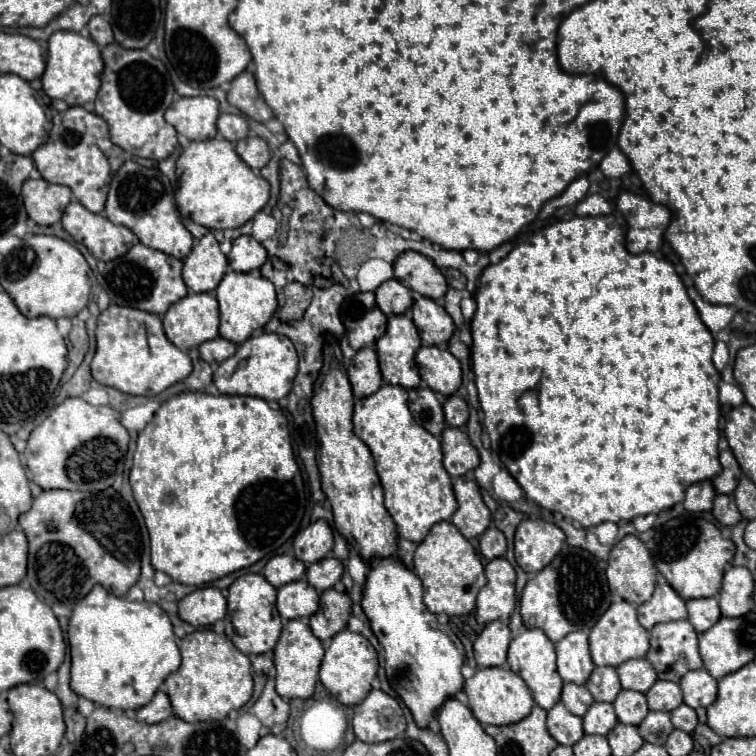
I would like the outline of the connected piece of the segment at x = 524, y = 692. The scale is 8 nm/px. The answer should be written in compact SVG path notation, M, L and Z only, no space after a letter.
M482 668L476 670L472 678L464 682L464 692L468 696L468 706L472 714L482 722L482 724L496 724L496 726L506 726L512 722L518 722L528 716L530 708L534 706L534 700L530 696L530 690L526 682L514 674L510 668Z

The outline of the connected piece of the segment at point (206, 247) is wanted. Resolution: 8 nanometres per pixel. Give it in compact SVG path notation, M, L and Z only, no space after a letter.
M204 234L190 254L184 258L184 282L194 292L210 292L218 286L224 272L228 268L228 260L220 250L214 234Z

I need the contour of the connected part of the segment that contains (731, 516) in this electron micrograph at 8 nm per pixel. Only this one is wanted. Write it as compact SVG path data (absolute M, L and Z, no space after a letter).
M718 494L714 498L714 508L712 508L712 514L714 518L724 524L724 526L734 526L740 522L740 512L736 508L736 502L732 496L724 496L724 494Z

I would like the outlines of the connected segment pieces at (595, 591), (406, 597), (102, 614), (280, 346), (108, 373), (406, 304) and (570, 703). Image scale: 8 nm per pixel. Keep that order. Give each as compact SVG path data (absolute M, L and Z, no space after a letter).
M564 544L562 552L546 568L528 580L520 596L520 614L524 626L544 630L552 642L558 642L574 630L590 632L608 606L610 590L606 582L606 562L582 548L568 544Z
M370 558L368 576L362 588L362 610L370 620L370 628L376 634L386 658L386 676L396 694L410 708L418 726L428 726L430 716L442 706L442 702L462 688L460 666L464 664L464 646L450 627L442 630L438 618L428 612L422 602L420 578L404 566L402 560Z
M94 586L74 606L68 622L68 642L72 654L72 690L104 708L136 710L146 706L164 678L180 666L180 650L176 646L176 636L168 614L158 604L148 604L144 600L130 602L106 592L102 586Z
M262 332L258 336L250 336L244 344L238 346L236 354L224 360L214 370L214 384L220 394L244 394L258 396L264 400L280 400L290 388L298 370L298 354L288 336Z
M108 306L98 316L92 376L96 382L134 396L156 396L192 372L186 352L168 342L158 316L128 306Z
M390 278L378 286L376 304L386 316L404 314L412 306L412 290L402 286L396 278Z
M564 682L562 688L562 704L576 716L584 716L588 706L594 702L592 694L588 694L588 688L584 684L572 684Z

